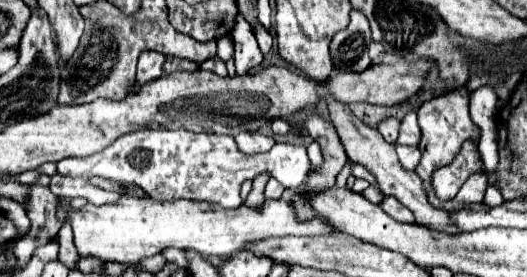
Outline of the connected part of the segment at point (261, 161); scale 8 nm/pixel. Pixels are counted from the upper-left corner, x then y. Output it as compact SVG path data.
M186 129L132 131L118 137L112 145L90 157L68 157L66 161L58 161L60 175L82 179L98 175L118 183L138 185L156 201L192 199L216 203L224 209L236 209L242 205L240 185L246 179L254 179L260 173L268 173L284 189L296 189L304 183L310 170L307 149L302 145L276 143L268 153L244 155L236 149L236 141L230 135L192 133Z

